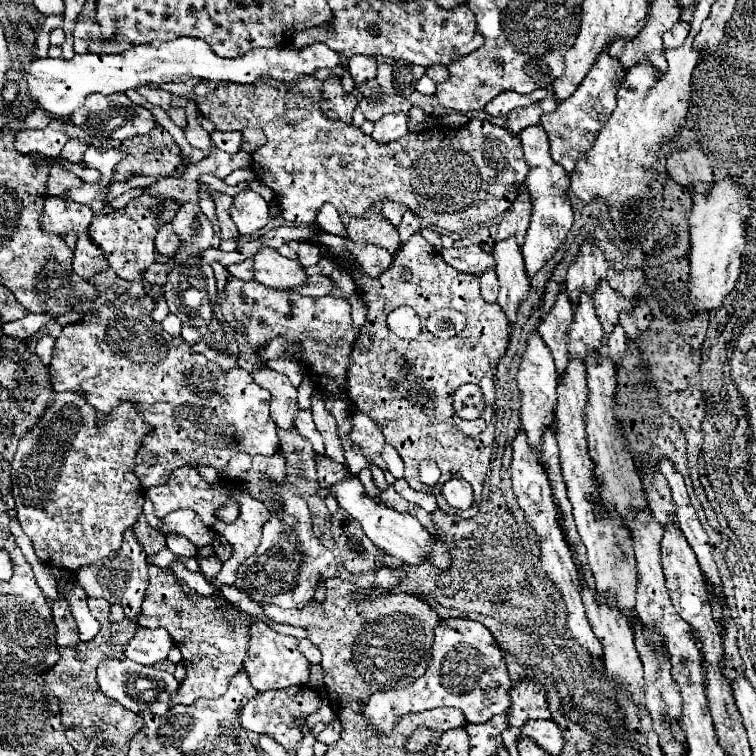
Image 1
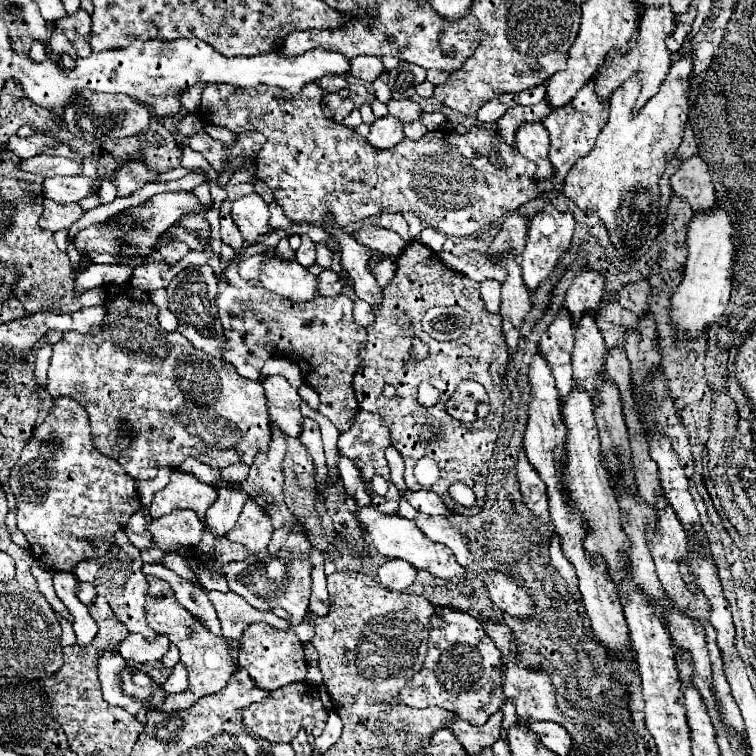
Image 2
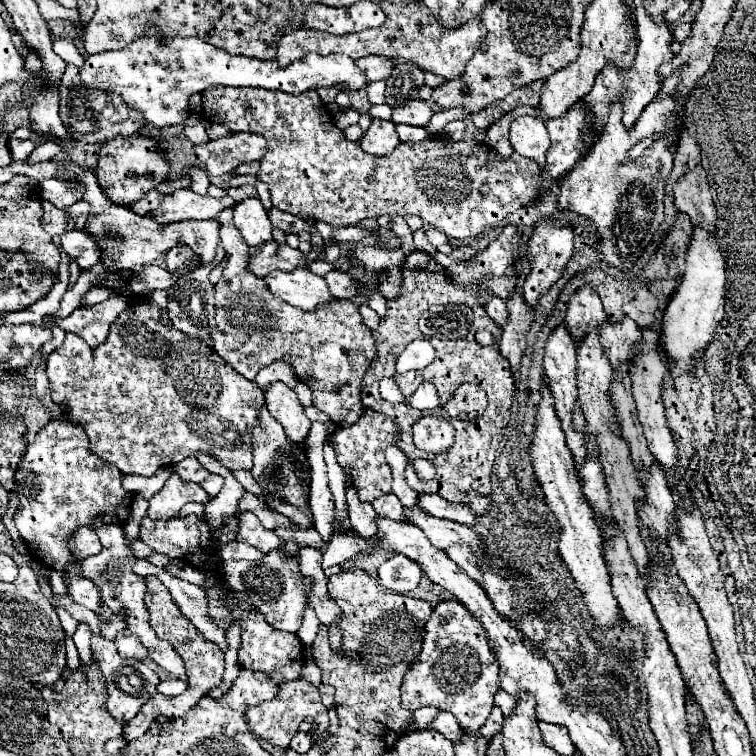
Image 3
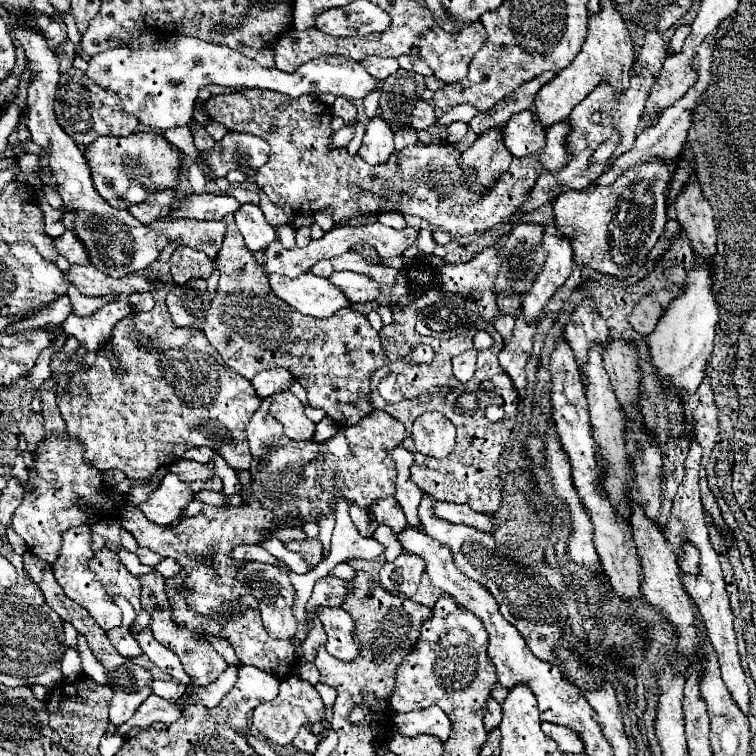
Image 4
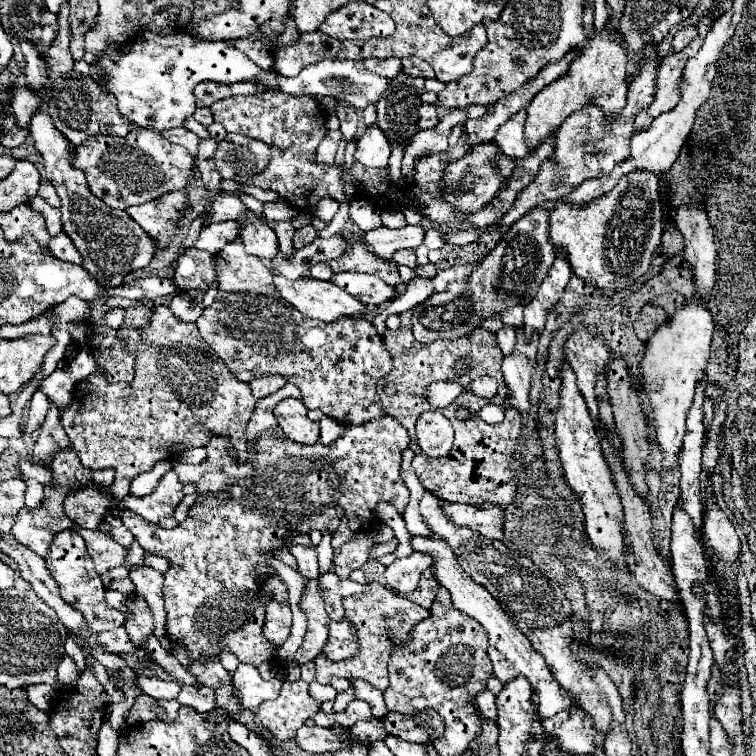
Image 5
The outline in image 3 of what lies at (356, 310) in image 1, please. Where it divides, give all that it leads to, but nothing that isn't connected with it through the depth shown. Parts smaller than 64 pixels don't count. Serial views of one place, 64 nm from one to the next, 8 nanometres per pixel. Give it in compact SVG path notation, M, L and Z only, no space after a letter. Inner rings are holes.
M366 304L358 306L358 310L360 310L360 316L362 316L364 324L368 324L368 326L374 330L374 328L378 326L378 322L380 322L380 316L378 316L370 306L366 306Z

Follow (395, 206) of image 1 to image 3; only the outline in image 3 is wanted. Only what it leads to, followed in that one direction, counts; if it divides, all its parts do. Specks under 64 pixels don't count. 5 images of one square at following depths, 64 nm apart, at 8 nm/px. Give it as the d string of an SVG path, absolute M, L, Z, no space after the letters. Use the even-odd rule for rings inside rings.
M380 216L380 218L378 218L378 224L380 224L382 228L388 228L388 230L392 230L392 232L394 232L394 234L400 238L404 254L410 254L410 252L414 252L412 230L410 230L410 226L406 224L406 220L404 220L402 216Z

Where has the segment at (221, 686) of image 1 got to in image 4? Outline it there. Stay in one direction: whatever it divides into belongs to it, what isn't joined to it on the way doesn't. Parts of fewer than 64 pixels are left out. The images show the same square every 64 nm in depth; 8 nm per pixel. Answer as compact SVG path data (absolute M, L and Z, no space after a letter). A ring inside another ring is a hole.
M150 572L150 574L146 574L146 576L140 576L140 582L142 582L142 588L144 588L140 600L142 600L144 610L146 610L146 612L150 614L150 618L152 618L150 630L154 632L154 638L156 638L160 644L172 648L172 652L178 654L182 666L186 668L186 674L190 676L190 686L192 686L192 688L200 688L200 686L212 684L212 682L224 672L224 668L226 668L224 658L214 650L214 646L212 646L206 638L196 636L196 634L194 634L192 630L188 630L186 626L174 622L174 610L172 610L172 604L170 604L170 600L168 600L168 596L166 596L166 586L162 584L162 574L160 574L160 572ZM152 694L138 708L136 716L132 716L132 720L124 722L118 728L118 734L124 738L138 736L142 730L146 730L154 722L176 722L182 716L182 712L184 712L184 704L170 702L170 700L164 700L156 694Z

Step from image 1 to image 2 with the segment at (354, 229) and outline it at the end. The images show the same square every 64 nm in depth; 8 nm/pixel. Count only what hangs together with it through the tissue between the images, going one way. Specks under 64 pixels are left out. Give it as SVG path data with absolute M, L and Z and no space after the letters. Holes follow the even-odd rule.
M362 224L360 228L352 230L352 238L362 246L388 254L390 258L400 256L406 246L406 242L394 230L384 228L380 224Z

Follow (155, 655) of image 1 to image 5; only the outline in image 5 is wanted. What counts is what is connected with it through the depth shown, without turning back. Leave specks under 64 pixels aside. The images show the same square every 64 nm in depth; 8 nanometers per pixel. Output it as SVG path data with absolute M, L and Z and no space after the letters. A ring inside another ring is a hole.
M124 626L112 630L112 632L100 632L100 644L106 644L106 650L112 650L116 654L130 654L136 652L138 648L132 646L126 638L128 634L124 632Z

